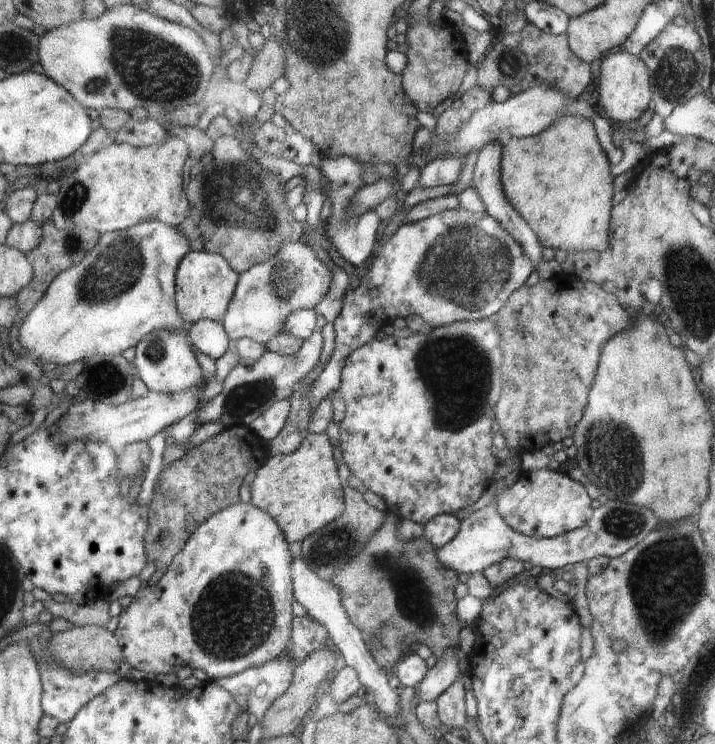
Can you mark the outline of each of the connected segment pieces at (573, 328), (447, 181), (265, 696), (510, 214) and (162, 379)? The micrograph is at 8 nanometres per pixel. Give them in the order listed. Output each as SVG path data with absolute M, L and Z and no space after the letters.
M540 279L534 286L524 284L513 293L509 303L494 316L500 329L502 352L506 352L506 364L502 364L502 400L496 408L496 420L508 442L508 448L522 456L526 453L526 438L530 438L534 448L538 446L541 450L542 444L552 445L552 442L572 437L574 426L580 423L586 409L604 344L618 332L636 327L635 313L622 308L614 294L583 279L572 282L571 286L556 279Z
M442 154L440 158L433 158L420 169L417 186L433 188L451 185L460 176L464 162L465 158L462 156L450 156L450 154Z
M285 652L280 659L274 660L273 663L264 664L260 668L250 668L239 675L216 680L214 683L228 689L238 704L242 706L242 709L245 709L248 714L254 714L260 723L260 718L264 716L264 712L269 711L277 699L289 691L290 684L293 683L296 675L296 669L297 666L294 661L290 660L287 652Z
M501 142L487 144L482 148L480 154L478 154L478 158L476 158L476 168L474 170L474 178L472 178L471 187L478 192L478 197L482 200L486 213L490 217L493 217L494 220L500 222L500 224L524 246L525 252L533 258L533 264L538 264L538 266L540 266L540 264L544 262L544 258L542 257L542 250L544 250L543 245L538 241L538 237L534 234L534 230L528 228L528 224L526 224L520 217L520 214L514 210L504 194L501 182L501 152Z
M150 332L136 347L134 366L138 377L145 382L149 391L156 393L178 394L205 384L204 371L186 332Z

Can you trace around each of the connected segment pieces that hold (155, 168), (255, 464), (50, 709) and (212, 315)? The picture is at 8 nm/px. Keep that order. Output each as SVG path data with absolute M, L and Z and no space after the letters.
M173 134L168 135L161 144L153 146L134 147L110 141L105 148L92 154L70 175L58 179L61 188L56 195L57 206L51 222L57 226L57 229L79 226L96 229L97 232L108 232L108 230L114 232L114 230L130 228L144 220L156 219L177 228L185 221L186 210L188 210L188 198L182 190L182 168L186 158L188 158L188 146Z
M237 425L231 428L225 428L216 436L208 438L206 442L194 446L188 454L180 460L166 465L159 474L160 482L158 488L152 497L150 508L150 526L149 534L146 540L146 550L150 556L150 561L156 564L157 570L166 571L172 561L178 556L189 543L192 535L210 516L217 515L218 512L236 504L236 494L244 482L244 476L250 472L250 468L255 472L263 466L270 457L269 446L267 442L254 433L246 425Z
M42 664L41 674L42 688L45 689L45 695L42 696L42 708L45 709L47 716L56 718L60 724L72 721L90 700L108 691L121 679L118 672L104 672L104 670L102 672L94 670L78 676L78 672L70 672L70 668L64 668L62 664Z
M206 250L190 251L177 267L175 277L177 308L186 325L200 320L223 322L239 278L239 274L224 257Z

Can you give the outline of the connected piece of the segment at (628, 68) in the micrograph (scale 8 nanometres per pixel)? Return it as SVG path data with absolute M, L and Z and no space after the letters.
M627 51L611 53L595 66L596 82L600 93L598 105L618 124L636 121L636 118L648 108L650 104L650 88L652 87L652 74L648 66L639 56L633 56Z

